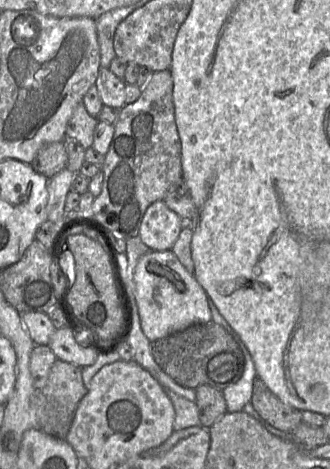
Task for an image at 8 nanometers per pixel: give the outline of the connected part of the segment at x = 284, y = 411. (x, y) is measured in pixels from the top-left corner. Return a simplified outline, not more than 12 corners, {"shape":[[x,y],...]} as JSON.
{"shape":[[258,376],[250,402],[266,422],[291,433],[302,411],[282,402]]}

